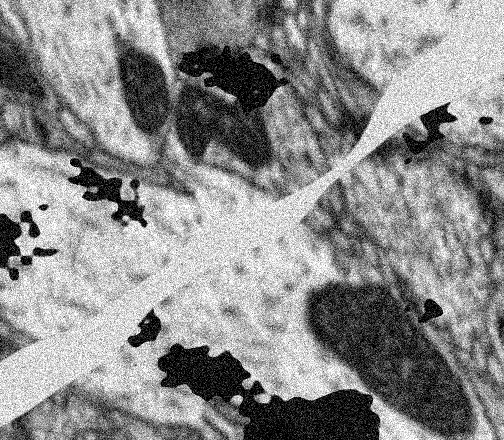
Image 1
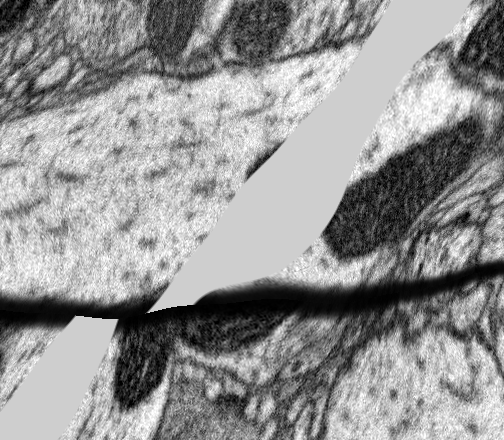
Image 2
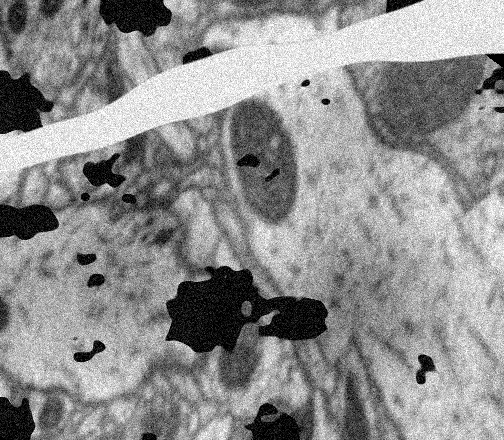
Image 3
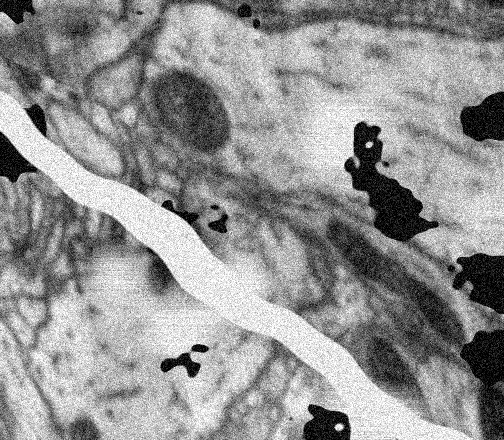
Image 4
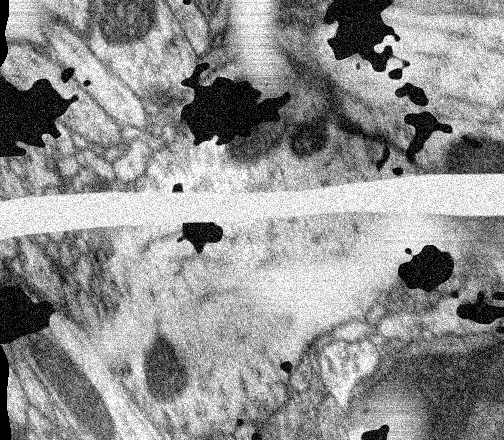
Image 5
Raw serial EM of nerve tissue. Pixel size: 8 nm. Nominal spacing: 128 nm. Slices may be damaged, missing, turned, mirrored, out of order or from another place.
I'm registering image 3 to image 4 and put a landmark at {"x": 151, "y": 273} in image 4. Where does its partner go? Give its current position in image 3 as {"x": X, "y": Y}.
{"x": 176, "y": 213}

